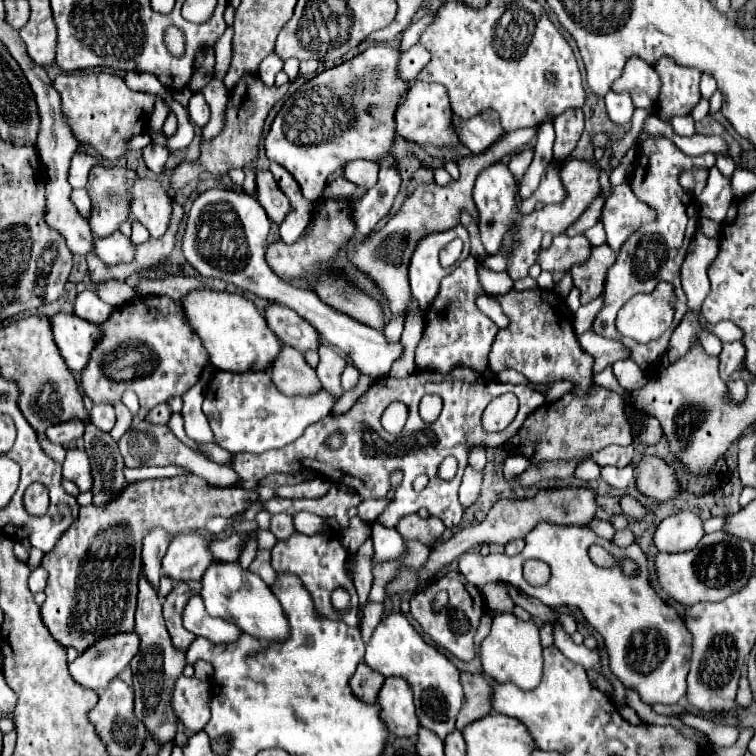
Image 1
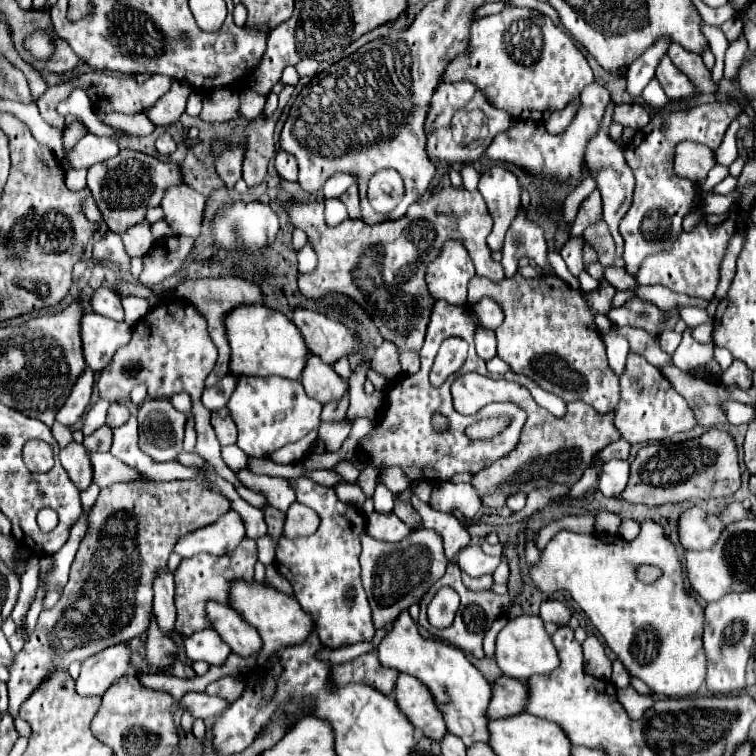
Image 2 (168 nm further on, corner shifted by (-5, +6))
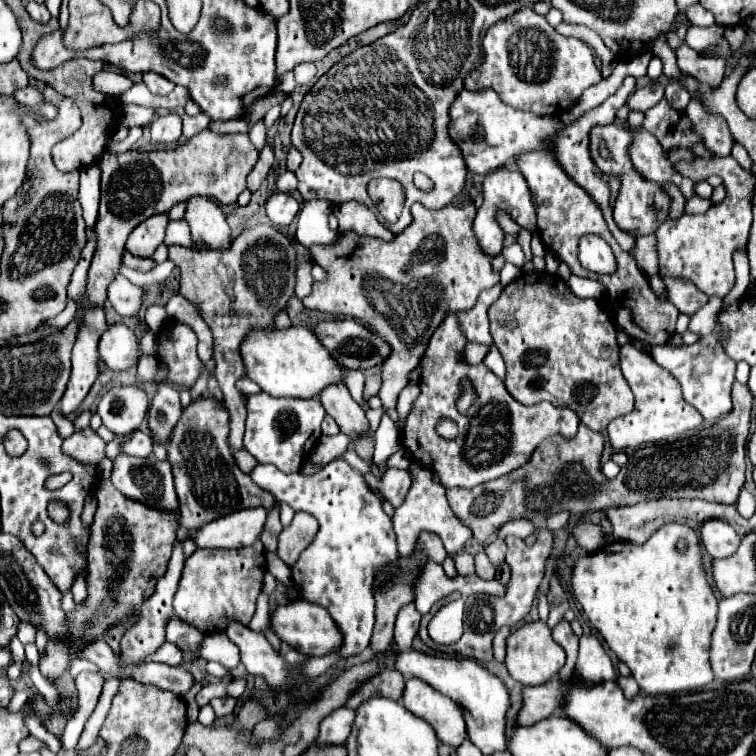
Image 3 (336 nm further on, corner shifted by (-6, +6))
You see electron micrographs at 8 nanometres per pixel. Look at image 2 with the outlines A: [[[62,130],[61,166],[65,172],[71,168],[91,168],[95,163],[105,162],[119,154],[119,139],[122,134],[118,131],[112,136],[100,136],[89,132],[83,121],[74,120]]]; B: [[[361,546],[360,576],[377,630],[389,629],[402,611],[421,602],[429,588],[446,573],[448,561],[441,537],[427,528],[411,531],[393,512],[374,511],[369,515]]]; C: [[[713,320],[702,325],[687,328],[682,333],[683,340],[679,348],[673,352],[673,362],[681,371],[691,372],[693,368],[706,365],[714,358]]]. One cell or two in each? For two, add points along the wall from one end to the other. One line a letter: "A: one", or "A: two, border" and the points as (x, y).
A: two, border (90, 132), (67, 155), (72, 167)
B: two, border (365, 532), (375, 538), (392, 542), (400, 540), (412, 532)
C: two, border (690, 328), (690, 335), (693, 338), (699, 342), (711, 345)

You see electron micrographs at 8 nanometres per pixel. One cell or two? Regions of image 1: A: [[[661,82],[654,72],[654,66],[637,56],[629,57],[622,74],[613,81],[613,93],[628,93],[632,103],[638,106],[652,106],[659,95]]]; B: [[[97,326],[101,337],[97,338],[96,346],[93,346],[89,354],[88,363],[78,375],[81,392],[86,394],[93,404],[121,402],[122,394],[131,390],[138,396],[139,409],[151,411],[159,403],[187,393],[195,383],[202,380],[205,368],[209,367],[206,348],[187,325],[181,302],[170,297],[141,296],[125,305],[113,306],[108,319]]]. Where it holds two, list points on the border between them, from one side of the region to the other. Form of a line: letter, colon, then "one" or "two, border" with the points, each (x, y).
A: one
B: one

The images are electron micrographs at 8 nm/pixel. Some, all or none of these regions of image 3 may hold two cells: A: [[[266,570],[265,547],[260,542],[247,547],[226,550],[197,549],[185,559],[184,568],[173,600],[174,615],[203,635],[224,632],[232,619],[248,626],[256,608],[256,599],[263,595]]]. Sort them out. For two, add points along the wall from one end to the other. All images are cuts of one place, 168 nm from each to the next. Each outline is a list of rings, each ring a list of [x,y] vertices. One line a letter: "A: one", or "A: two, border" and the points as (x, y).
A: one

